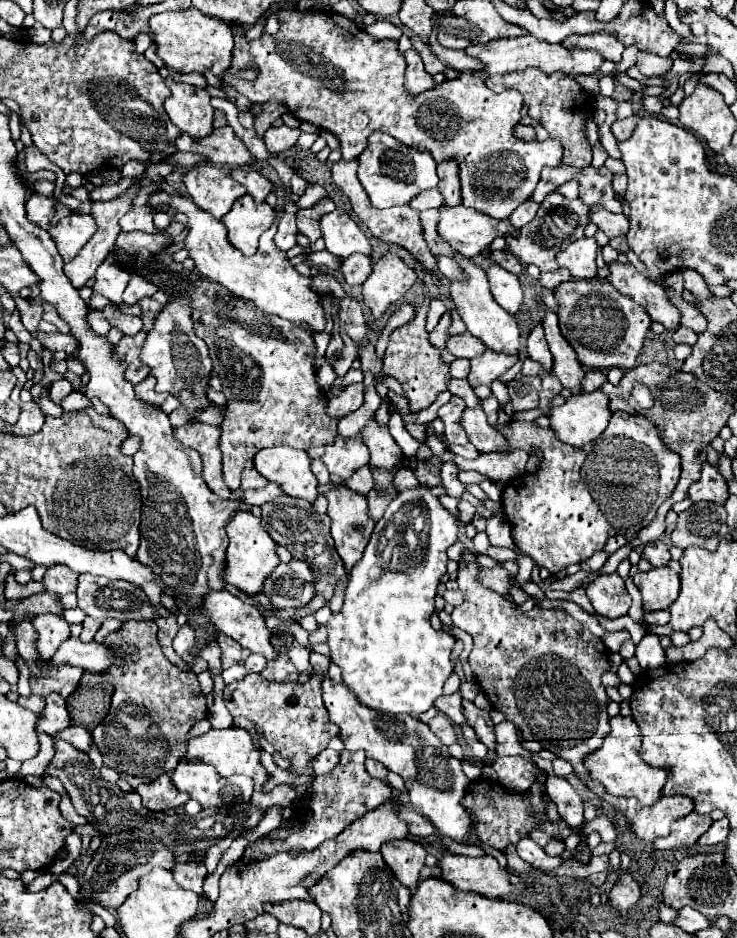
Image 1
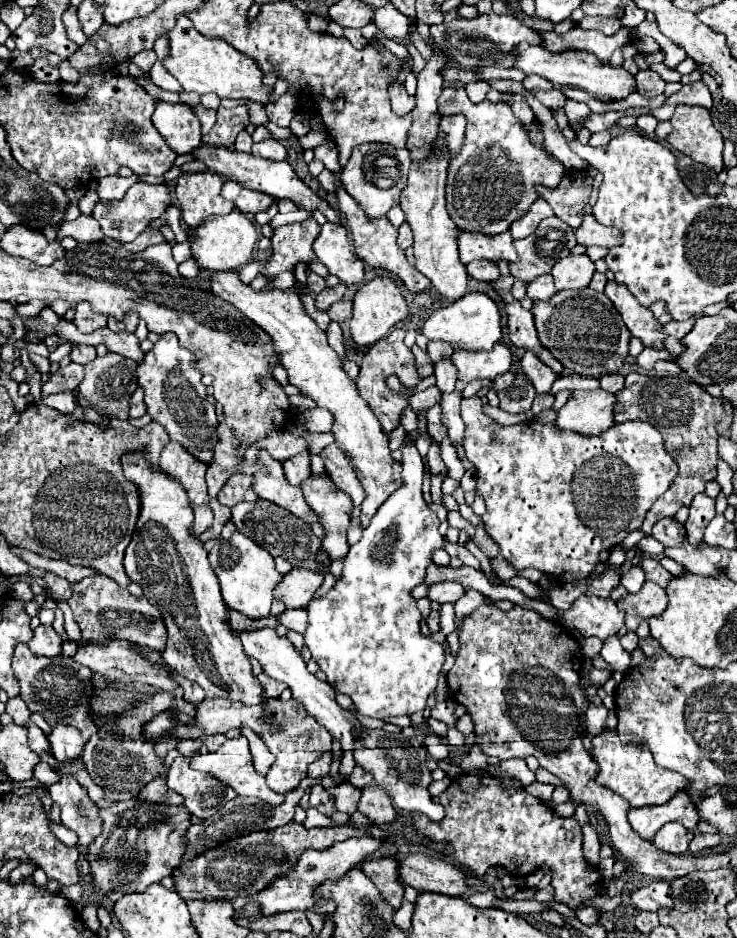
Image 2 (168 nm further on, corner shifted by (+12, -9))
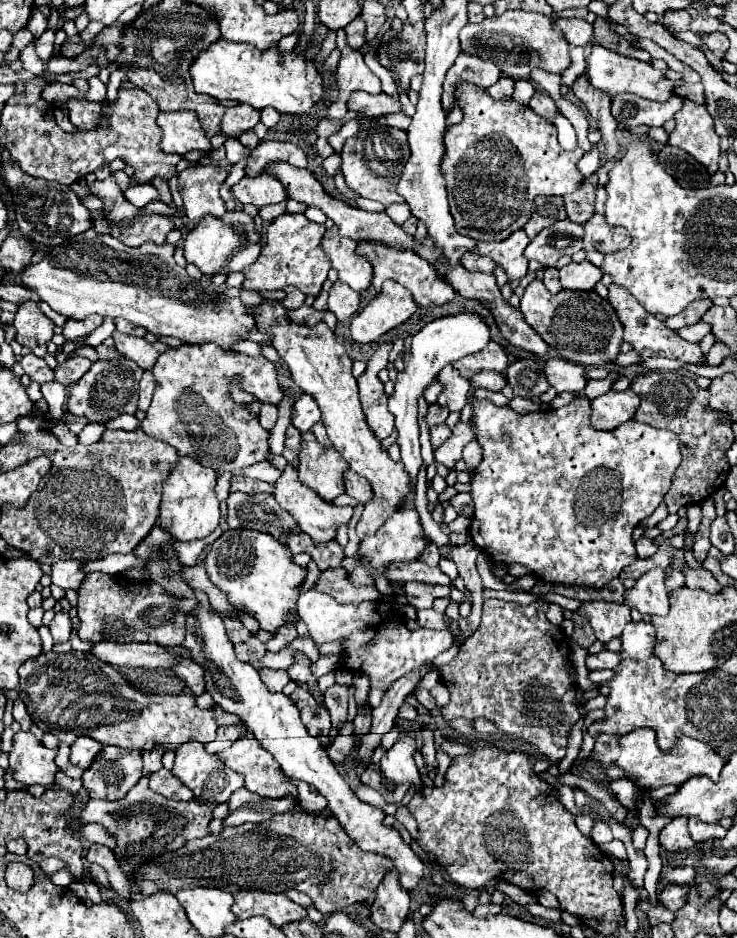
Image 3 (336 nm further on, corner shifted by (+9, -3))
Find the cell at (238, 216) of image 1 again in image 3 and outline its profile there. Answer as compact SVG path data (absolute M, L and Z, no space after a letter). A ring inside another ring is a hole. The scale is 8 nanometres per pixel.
M205 216L185 238L185 258L203 274L217 274L231 256L245 246L245 234L233 224L215 216Z

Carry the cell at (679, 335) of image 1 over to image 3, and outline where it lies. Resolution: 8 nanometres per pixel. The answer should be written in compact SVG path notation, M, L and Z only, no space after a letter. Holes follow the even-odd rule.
M699 322L699 324L695 324L695 326L691 326L691 328L683 328L683 330L677 330L677 334L681 336L681 338L685 338L685 340L689 340L689 342L699 342L705 334L709 334L711 332L711 328L705 324L705 322Z

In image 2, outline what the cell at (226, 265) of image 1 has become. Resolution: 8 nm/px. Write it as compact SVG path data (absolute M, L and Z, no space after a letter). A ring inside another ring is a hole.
M208 272L212 292L220 296L222 300L236 306L246 318L250 318L254 324L258 324L274 344L274 352L280 360L280 364L288 372L288 382L300 390L300 394L312 398L316 406L326 408L334 416L332 434L336 438L336 444L344 454L350 458L350 464L356 470L356 476L360 484L364 486L366 498L362 502L362 514L360 524L366 528L376 514L376 510L388 500L388 496L400 488L402 484L402 468L400 462L392 460L390 448L388 448L388 436L380 430L380 422L376 420L374 412L368 408L368 404L360 398L356 390L356 382L348 378L344 372L340 356L328 346L324 330L304 312L304 306L298 298L298 292L294 288L282 292L282 290L268 290L268 292L256 292L250 286L242 284L238 278L238 272Z

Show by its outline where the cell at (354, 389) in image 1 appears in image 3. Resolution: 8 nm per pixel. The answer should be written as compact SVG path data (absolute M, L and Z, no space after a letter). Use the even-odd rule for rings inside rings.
M301 394L301 396L295 400L295 414L293 414L291 424L293 424L299 432L307 432L307 430L311 430L319 420L321 420L319 406L313 402L311 396Z

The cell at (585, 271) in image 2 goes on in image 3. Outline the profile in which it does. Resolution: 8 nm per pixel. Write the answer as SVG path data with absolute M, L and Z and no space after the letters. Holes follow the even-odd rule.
M589 260L569 262L559 270L561 286L567 290L593 290L601 280L601 270L593 266Z

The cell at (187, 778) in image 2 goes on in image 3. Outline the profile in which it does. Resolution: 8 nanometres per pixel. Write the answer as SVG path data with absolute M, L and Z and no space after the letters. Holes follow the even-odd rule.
M187 742L181 744L177 748L177 756L175 756L175 764L173 764L173 774L195 794L195 800L203 800L207 798L209 804L219 804L219 802L227 802L229 796L243 786L243 776L227 770L223 766L223 762L215 760L213 754L205 752L205 746L199 742ZM207 794L207 796L205 796Z

